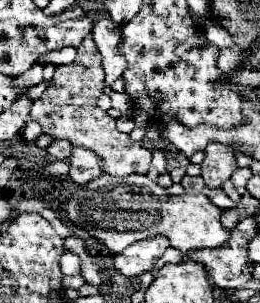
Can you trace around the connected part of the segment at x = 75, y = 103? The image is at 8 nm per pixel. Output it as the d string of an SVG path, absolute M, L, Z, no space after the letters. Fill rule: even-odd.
M88 35L78 47L76 61L70 65L58 65L52 77L52 85L32 103L30 117L42 125L42 131L52 139L66 139L72 145L90 149L102 157L102 167L112 177L128 177L134 173L146 175L152 163L152 153L142 143L132 143L128 135L116 129L116 121L96 105L96 99L104 89L104 69L96 55L96 45Z

